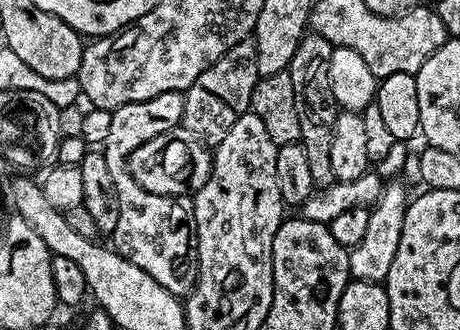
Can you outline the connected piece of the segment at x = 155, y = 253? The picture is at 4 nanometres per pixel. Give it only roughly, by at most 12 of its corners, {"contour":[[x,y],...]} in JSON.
{"contour":[[183,92],[111,109],[102,151],[118,194],[111,247],[186,298],[192,200],[150,194],[126,154],[181,127]]}

